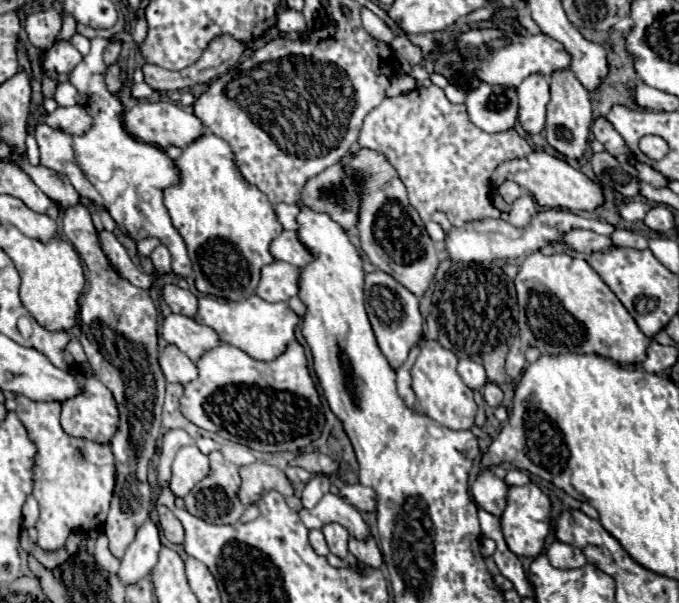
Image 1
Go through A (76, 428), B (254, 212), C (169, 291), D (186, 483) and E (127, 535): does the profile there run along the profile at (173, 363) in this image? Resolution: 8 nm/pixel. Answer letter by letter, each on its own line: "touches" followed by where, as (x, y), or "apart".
A: apart
B: apart
C: apart
D: apart
E: touches (160, 366)

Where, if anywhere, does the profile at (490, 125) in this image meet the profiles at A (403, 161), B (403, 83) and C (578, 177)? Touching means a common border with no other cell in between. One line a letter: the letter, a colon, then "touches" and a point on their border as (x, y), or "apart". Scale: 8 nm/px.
A: touches (480, 128)
B: apart
C: apart

